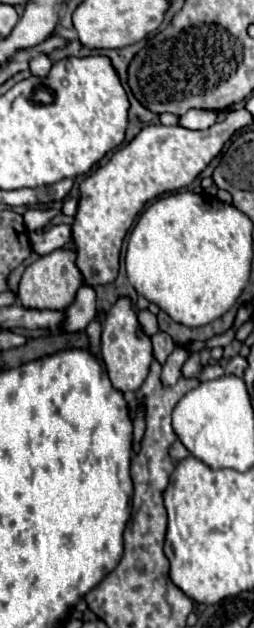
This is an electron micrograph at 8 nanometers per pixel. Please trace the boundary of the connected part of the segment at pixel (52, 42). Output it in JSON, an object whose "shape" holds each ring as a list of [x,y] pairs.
{"shape":[[[52,35],[52,37],[48,37],[42,45],[38,45],[38,47],[34,47],[36,51],[40,51],[40,53],[50,53],[50,51],[54,51],[56,47],[64,47],[66,45],[66,41],[64,39],[60,39],[60,37],[56,37],[56,35]]]}

